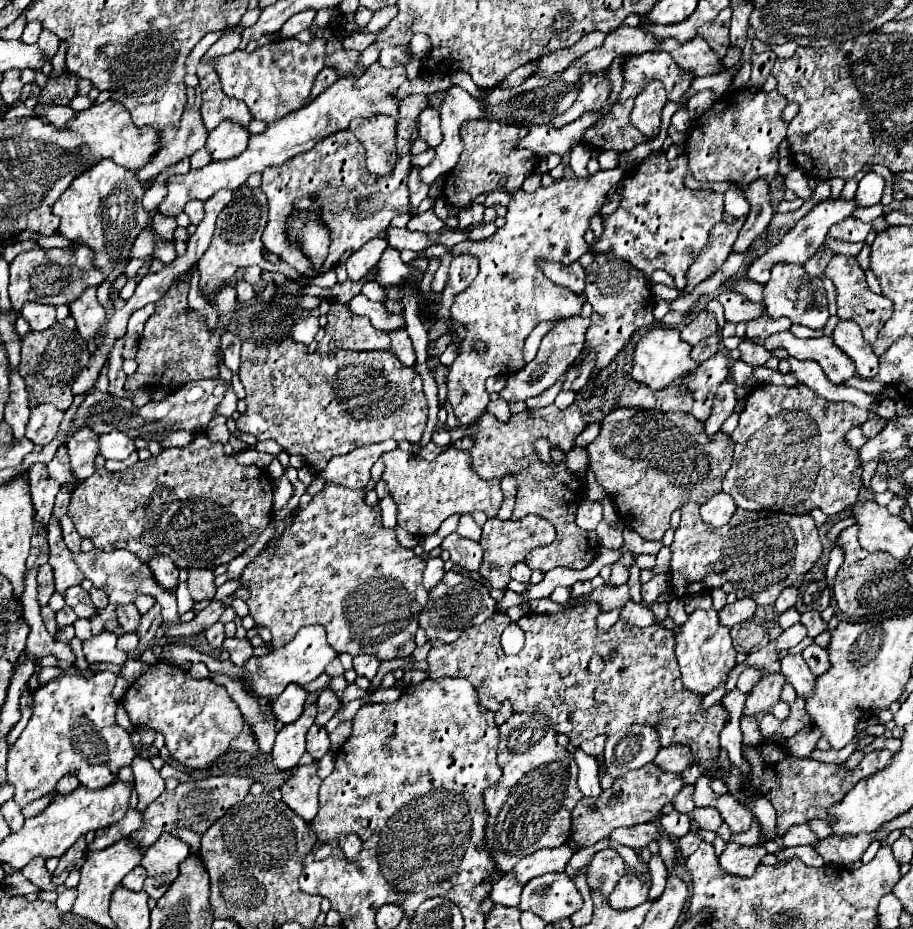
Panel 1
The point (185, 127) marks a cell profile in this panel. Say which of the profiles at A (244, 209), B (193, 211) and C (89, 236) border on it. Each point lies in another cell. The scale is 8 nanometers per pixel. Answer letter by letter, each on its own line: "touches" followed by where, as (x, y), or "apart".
A: apart
B: apart
C: touches (140, 182)

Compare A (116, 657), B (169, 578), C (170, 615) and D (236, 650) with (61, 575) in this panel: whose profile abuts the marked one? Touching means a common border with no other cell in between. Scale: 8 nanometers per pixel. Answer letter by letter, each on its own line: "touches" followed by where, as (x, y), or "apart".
A: apart
B: apart
C: touches (77, 565)
D: apart

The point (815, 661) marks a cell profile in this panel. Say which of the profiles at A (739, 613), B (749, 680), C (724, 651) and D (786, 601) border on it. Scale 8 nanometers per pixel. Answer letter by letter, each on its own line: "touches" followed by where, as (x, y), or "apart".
A: apart
B: apart
C: apart
D: apart

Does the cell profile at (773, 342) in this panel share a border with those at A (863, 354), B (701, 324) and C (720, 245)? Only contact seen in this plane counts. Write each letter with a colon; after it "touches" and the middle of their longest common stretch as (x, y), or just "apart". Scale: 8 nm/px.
A: touches (844, 353)
B: apart
C: apart

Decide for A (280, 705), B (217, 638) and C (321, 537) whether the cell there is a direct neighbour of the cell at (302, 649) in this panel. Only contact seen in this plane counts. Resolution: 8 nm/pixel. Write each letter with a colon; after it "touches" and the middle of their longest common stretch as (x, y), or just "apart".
A: touches (287, 687)
B: apart
C: touches (309, 625)

